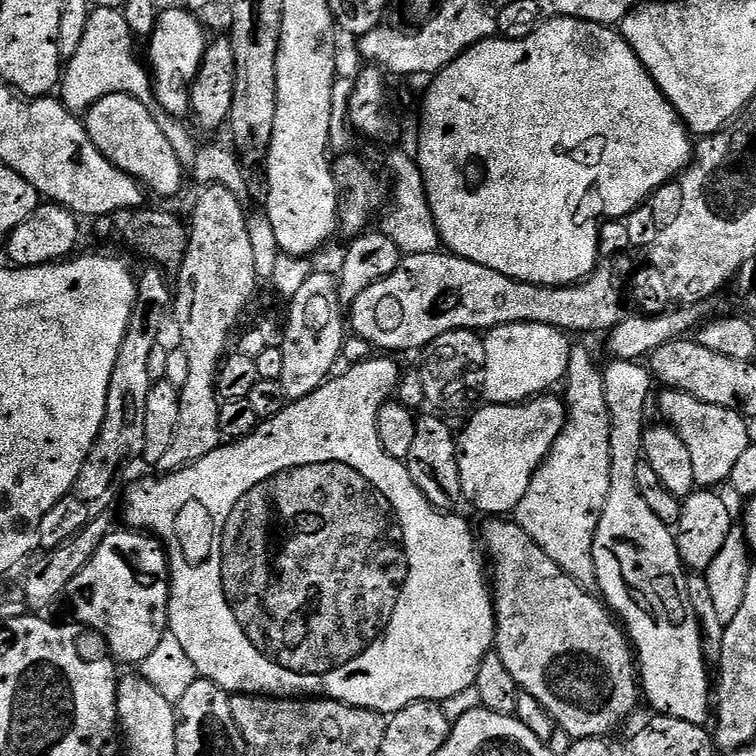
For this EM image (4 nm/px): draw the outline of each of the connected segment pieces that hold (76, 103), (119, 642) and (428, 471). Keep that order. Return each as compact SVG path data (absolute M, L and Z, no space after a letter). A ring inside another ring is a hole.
M95 7L89 13L86 31L78 49L67 59L58 86L61 103L68 111L85 113L102 97L127 90L144 90L146 98L146 83L151 77L136 60L132 39L134 33L119 9Z
M140 530L109 531L102 546L86 562L84 569L70 582L66 593L72 599L72 608L76 616L88 628L104 635L113 657L121 665L138 666L157 649L159 642L168 632L168 589L170 587L170 569L168 553L163 544L151 534Z
M439 415L420 416L416 421L414 442L410 445L410 454L406 461L410 470L410 478L414 478L414 486L422 490L422 494L430 501L433 508L449 514L460 514L465 510L466 501L462 490L462 474L458 474L458 436Z

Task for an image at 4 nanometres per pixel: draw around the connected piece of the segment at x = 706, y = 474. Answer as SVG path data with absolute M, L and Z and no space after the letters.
M675 390L661 391L660 412L667 423L686 442L690 450L690 460L694 462L694 478L701 489L708 490L720 486L727 481L730 470L738 462L738 457L745 452L750 442L748 439L748 423L745 417L734 410L726 410L722 406L714 406L710 402L702 402L685 392Z

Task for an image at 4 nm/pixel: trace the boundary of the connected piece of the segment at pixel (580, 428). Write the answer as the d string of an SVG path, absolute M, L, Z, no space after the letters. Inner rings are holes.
M572 348L567 384L568 389L562 392L566 405L564 428L518 502L514 519L570 578L592 590L596 588L592 557L594 534L610 494L610 414L601 365L596 365L595 358L586 349Z

